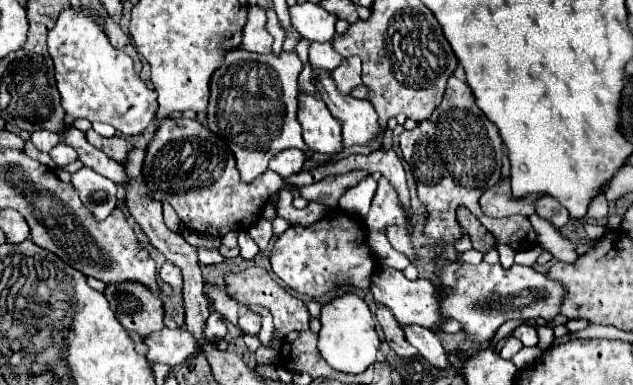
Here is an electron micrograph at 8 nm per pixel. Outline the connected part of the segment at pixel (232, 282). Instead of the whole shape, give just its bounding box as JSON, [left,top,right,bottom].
[225,266,309,365]

